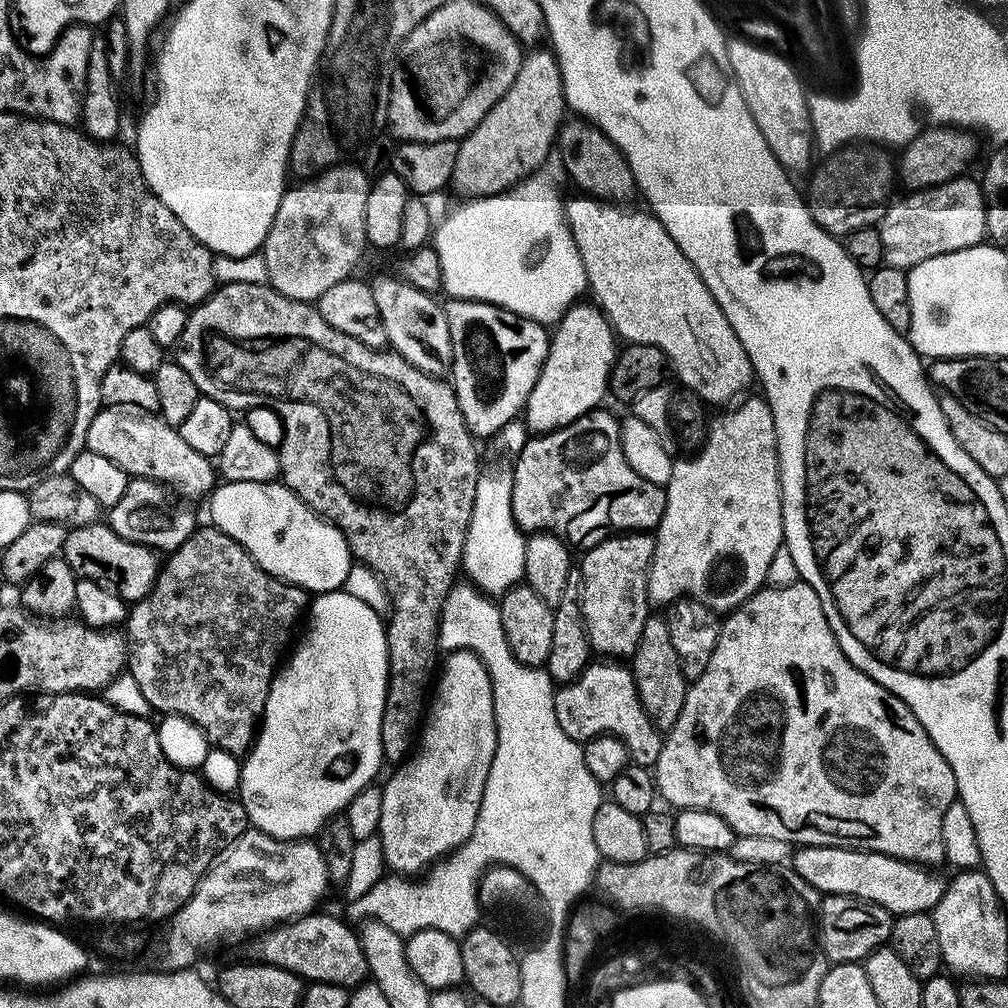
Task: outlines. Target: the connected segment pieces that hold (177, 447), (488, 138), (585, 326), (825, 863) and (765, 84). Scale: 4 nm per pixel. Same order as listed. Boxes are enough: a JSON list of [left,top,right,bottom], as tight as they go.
[[86,406,218,497],[450,50,566,197],[522,302,618,434],[790,846,948,917],[728,43,814,173]]

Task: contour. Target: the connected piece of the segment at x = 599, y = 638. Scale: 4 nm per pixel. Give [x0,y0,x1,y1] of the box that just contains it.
[578,531,655,658]

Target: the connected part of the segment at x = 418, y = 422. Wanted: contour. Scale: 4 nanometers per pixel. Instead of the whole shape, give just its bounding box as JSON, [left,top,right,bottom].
[174,280,482,766]

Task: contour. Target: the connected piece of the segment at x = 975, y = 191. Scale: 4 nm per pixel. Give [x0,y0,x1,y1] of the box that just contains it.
[878,179,985,270]

